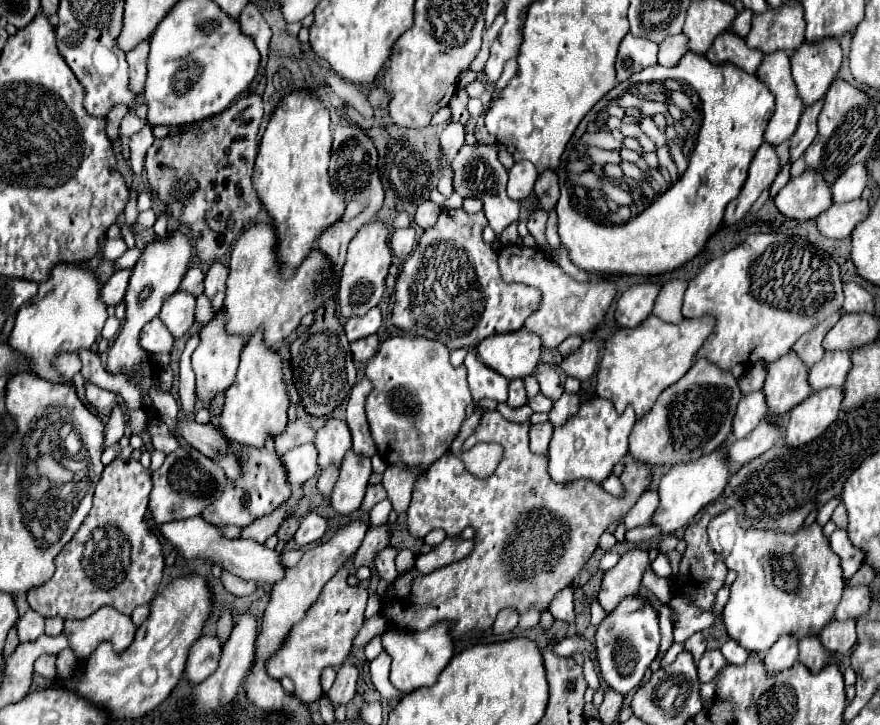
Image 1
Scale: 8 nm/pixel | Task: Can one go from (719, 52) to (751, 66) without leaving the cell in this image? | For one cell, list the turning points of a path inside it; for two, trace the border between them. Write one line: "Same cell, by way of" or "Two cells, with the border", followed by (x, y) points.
Same cell, by way of (735, 59)

